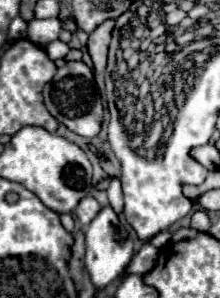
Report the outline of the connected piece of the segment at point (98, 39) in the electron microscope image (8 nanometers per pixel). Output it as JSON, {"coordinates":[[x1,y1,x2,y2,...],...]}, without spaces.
{"coordinates":[[106,20,90,34,90,40,88,40,88,52,92,56,94,70,98,74,104,74,104,70,106,70,106,56,108,56,108,44,110,44,112,28,114,28,114,20]]}

